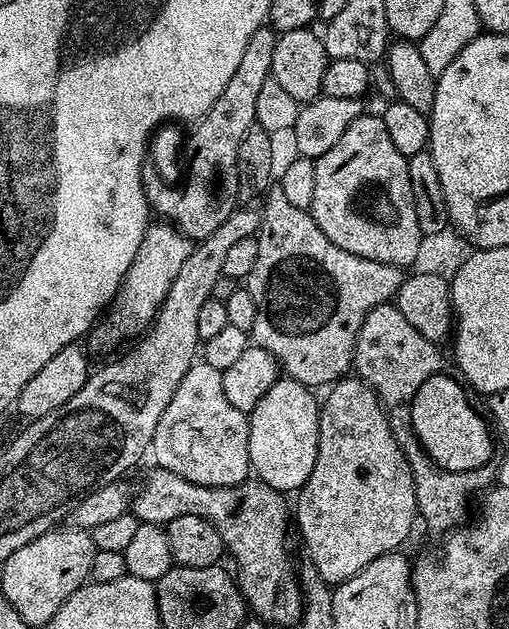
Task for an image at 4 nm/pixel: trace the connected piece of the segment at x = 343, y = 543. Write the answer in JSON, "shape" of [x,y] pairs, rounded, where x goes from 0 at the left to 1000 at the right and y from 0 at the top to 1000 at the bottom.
{"shape":[[[674,601],[662,606],[642,623],[648,625],[642,626],[640,636],[637,630],[637,634],[631,638],[625,658],[625,720],[621,722],[621,741],[613,741],[613,754],[605,754],[605,766],[597,766],[597,773],[587,776],[582,784],[582,793],[585,793],[582,839],[585,833],[585,846],[593,851],[595,862],[601,863],[603,881],[609,882],[603,884],[607,895],[621,900],[629,919],[637,919],[640,928],[662,932],[674,928],[684,919],[692,919],[707,906],[715,906],[715,900],[723,900],[723,893],[731,893],[764,878],[784,876],[792,870],[788,865],[804,855],[806,844],[813,839],[813,827],[817,833],[821,806],[817,804],[817,779],[813,777],[813,762],[809,760],[806,736],[794,728],[794,722],[770,690],[766,666],[760,665],[758,652],[750,647],[739,625],[713,604],[701,601]]]}

